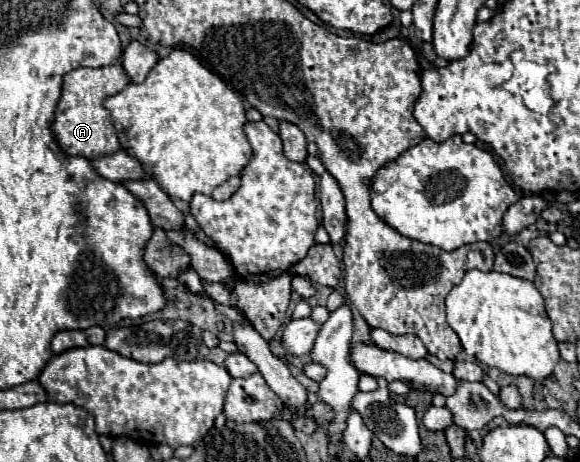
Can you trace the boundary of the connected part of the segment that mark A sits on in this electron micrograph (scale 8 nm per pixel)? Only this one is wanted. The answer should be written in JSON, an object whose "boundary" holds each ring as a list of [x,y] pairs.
{"boundary":[[[119,63],[109,67],[99,67],[99,69],[79,67],[63,77],[63,93],[55,111],[53,133],[59,147],[67,155],[99,159],[103,155],[111,155],[123,149],[123,143],[117,137],[117,129],[113,125],[111,113],[103,107],[103,101],[109,95],[123,91],[127,85],[129,85],[129,77]]]}

